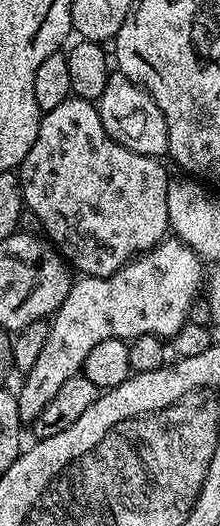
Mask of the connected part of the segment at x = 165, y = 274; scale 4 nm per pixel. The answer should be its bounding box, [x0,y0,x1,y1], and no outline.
[16,236,204,424]

